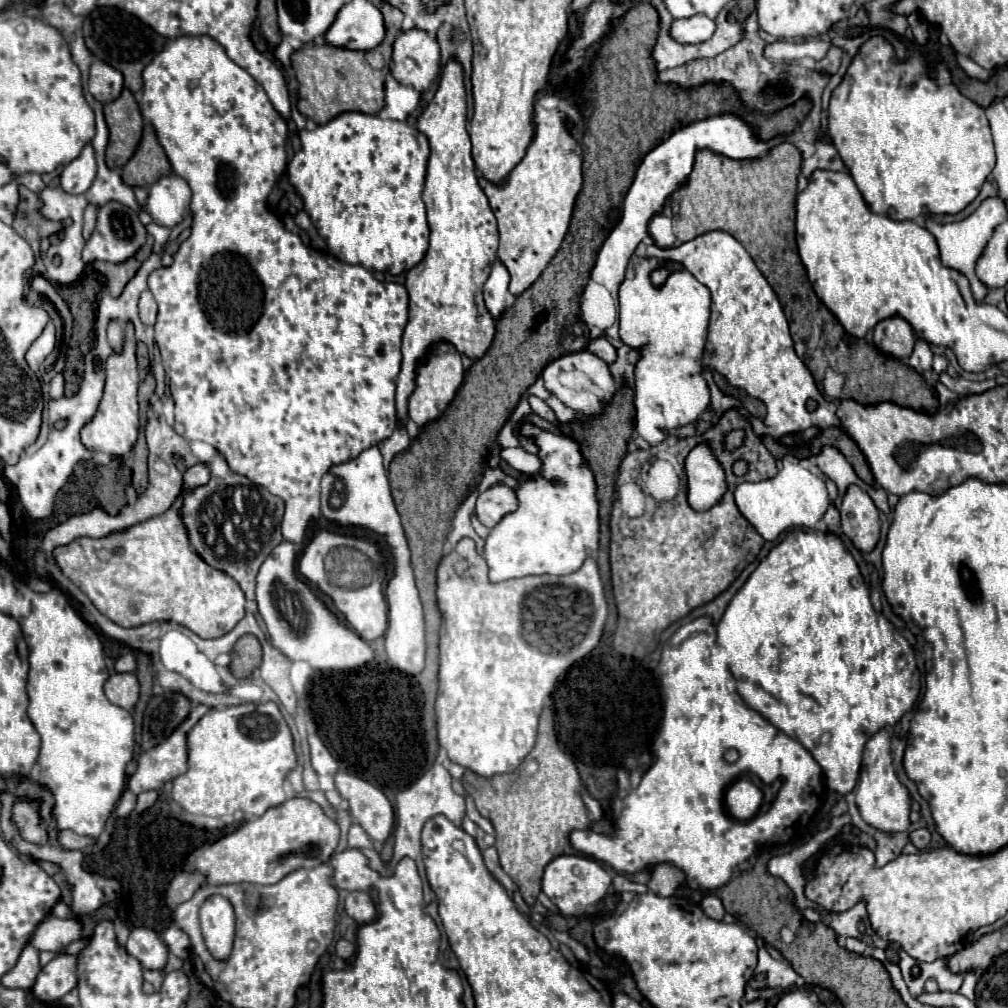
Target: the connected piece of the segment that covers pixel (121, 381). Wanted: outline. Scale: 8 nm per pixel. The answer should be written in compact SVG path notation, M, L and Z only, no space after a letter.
M126 323L124 331L126 331L126 337L124 337L122 353L112 353L106 359L106 385L104 385L104 397L100 401L98 413L82 429L82 443L88 449L104 451L110 455L120 455L120 457L126 457L126 453L130 453L140 428L138 404L140 377L136 367L136 339L134 339L132 323Z

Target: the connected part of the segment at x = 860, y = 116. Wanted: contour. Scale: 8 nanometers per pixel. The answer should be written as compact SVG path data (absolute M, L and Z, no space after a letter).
M872 37L862 45L848 67L846 77L834 89L828 107L828 135L868 207L894 221L916 219L926 213L960 213L978 197L996 163L992 133L984 109L952 85L946 65L928 71L922 55L898 63L892 45L882 37Z

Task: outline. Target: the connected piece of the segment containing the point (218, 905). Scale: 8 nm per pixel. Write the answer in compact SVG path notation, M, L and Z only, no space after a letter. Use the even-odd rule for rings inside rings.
M216 895L200 907L200 923L206 945L216 959L226 959L234 943L234 909L228 899Z

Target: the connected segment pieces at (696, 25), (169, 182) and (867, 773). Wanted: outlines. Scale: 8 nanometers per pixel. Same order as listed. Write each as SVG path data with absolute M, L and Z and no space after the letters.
M694 15L688 19L674 19L670 27L670 37L678 43L698 45L710 39L716 31L716 23L706 15Z
M168 175L150 185L144 209L150 213L154 223L174 227L188 215L190 195L190 187L182 177Z
M886 729L872 735L864 747L862 767L860 767L860 783L856 787L856 805L860 809L862 819L878 831L898 833L898 831L906 831L910 825L910 819L908 819L910 795L894 773L892 755L890 755L890 737L888 737Z

